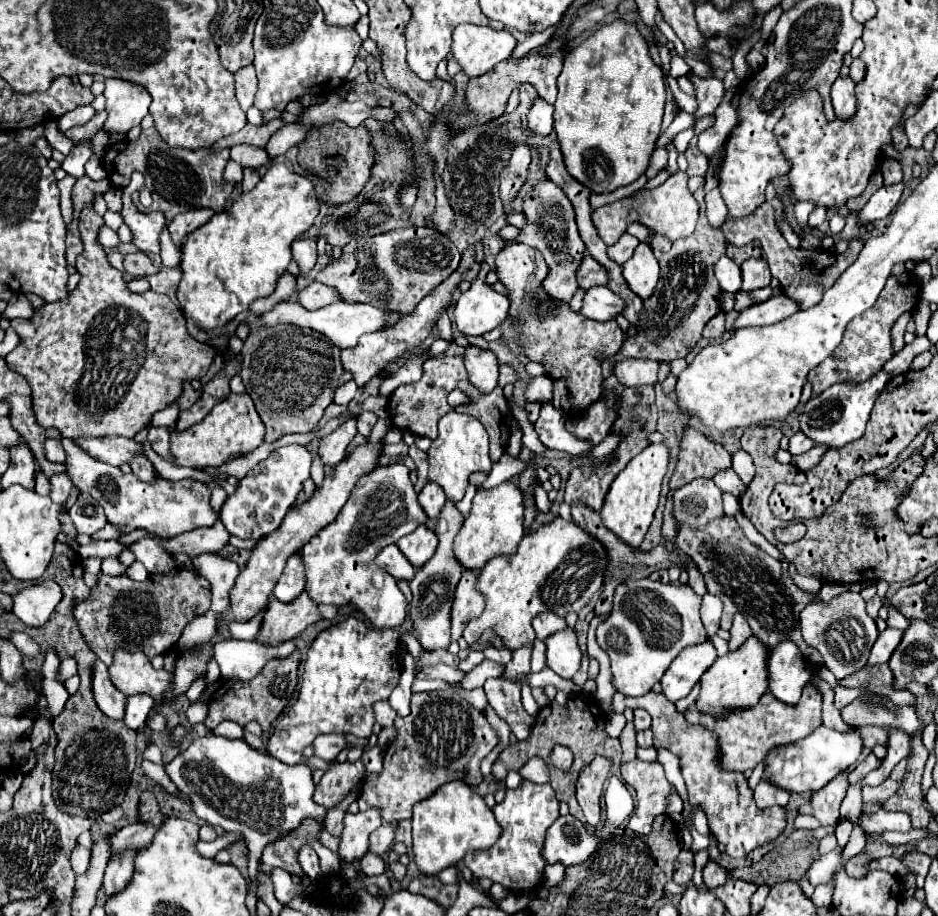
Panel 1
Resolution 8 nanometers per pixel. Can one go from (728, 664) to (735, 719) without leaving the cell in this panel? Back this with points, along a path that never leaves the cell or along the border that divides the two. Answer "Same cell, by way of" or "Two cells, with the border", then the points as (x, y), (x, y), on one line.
Two cells, with the border (695, 704), (701, 713), (722, 716), (722, 712), (726, 712), (726, 710), (741, 710), (754, 707), (756, 702), (759, 702), (759, 699), (768, 692)

